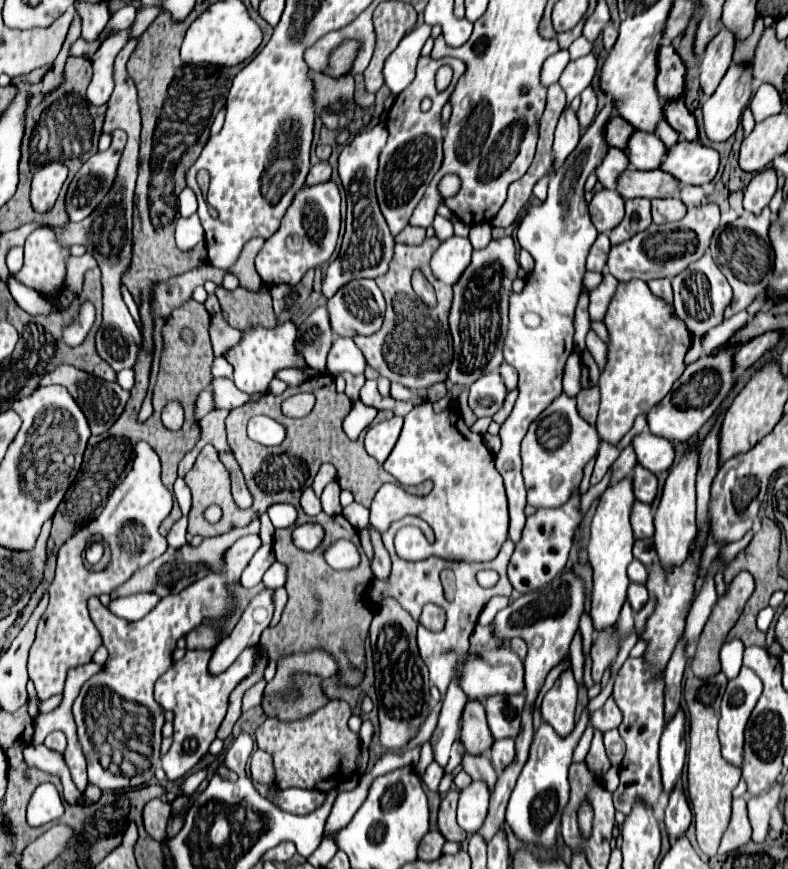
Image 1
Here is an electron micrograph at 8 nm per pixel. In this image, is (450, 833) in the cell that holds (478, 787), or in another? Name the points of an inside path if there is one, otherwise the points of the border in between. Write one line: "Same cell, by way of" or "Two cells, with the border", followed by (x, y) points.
Two cells, with the border (461, 791), (457, 807), (457, 823), (460, 825), (460, 828), (462, 830), (465, 830), (465, 833), (467, 834)

